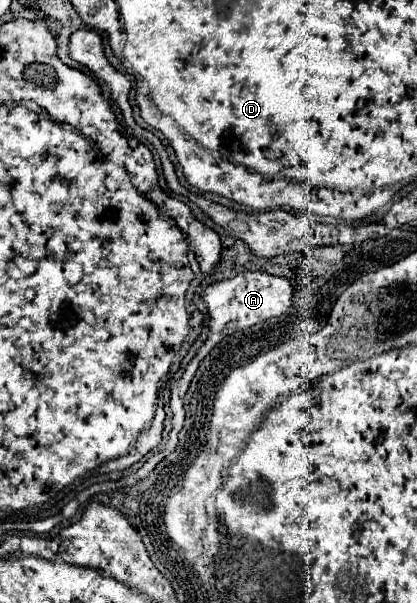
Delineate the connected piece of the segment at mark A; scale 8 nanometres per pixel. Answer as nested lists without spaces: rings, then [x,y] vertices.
[[[261,271],[241,273],[241,275],[235,275],[235,277],[231,277],[231,279],[223,279],[223,281],[217,281],[217,283],[207,285],[207,287],[203,289],[203,293],[201,293],[201,301],[205,303],[205,307],[207,307],[207,311],[209,311],[209,315],[211,315],[211,319],[209,319],[209,335],[207,335],[203,347],[197,351],[197,355],[195,355],[195,357],[191,359],[191,363],[187,365],[185,373],[181,375],[181,379],[177,379],[177,381],[171,385],[171,401],[169,401],[169,407],[171,407],[171,411],[173,411],[173,429],[171,429],[171,433],[169,433],[167,447],[165,447],[161,453],[155,453],[153,457],[149,457],[149,459],[143,463],[143,467],[141,467],[139,471],[135,471],[133,475],[129,475],[129,477],[125,477],[125,479],[121,479],[121,481],[115,483],[113,481],[105,481],[94,484],[94,486],[88,487],[91,489],[85,489],[79,493],[77,496],[77,510],[75,497],[74,500],[65,505],[61,510],[61,519],[63,519],[61,523],[73,517],[79,507],[81,507],[85,501],[90,500],[92,496],[101,492],[111,493],[115,491],[115,489],[119,489],[119,487],[125,487],[127,483],[135,483],[135,481],[139,481],[139,479],[145,479],[145,477],[155,469],[155,465],[157,465],[161,459],[165,459],[165,455],[169,455],[169,453],[173,451],[173,447],[175,447],[175,443],[177,443],[177,433],[181,431],[183,419],[185,419],[183,395],[187,393],[189,383],[191,383],[191,377],[195,375],[195,371],[197,371],[201,359],[203,359],[217,343],[221,343],[227,335],[231,335],[231,333],[235,333],[235,331],[241,331],[241,329],[247,329],[247,327],[251,327],[251,325],[255,325],[255,323],[261,323],[261,321],[265,321],[265,319],[271,319],[271,317],[277,317],[277,315],[287,313],[287,311],[291,309],[291,305],[293,305],[291,299],[293,299],[293,287],[291,287],[291,283],[289,283],[285,277],[275,277],[275,275],[267,275],[267,273],[261,273]]]

